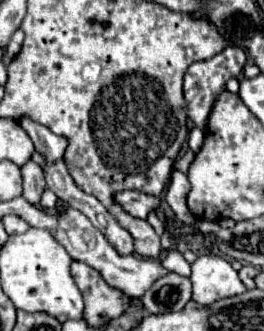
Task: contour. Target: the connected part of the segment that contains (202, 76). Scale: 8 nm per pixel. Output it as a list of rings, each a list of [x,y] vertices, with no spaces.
[[[225,46],[223,52],[215,54],[215,58],[207,58],[203,62],[193,62],[185,74],[185,84],[183,84],[183,92],[185,92],[185,104],[187,104],[187,116],[195,122],[195,126],[199,126],[201,130],[205,130],[207,126],[207,116],[209,110],[213,106],[213,102],[217,100],[219,92],[225,88],[225,82],[231,76],[239,76],[243,66],[247,62],[245,52],[239,46]]]

